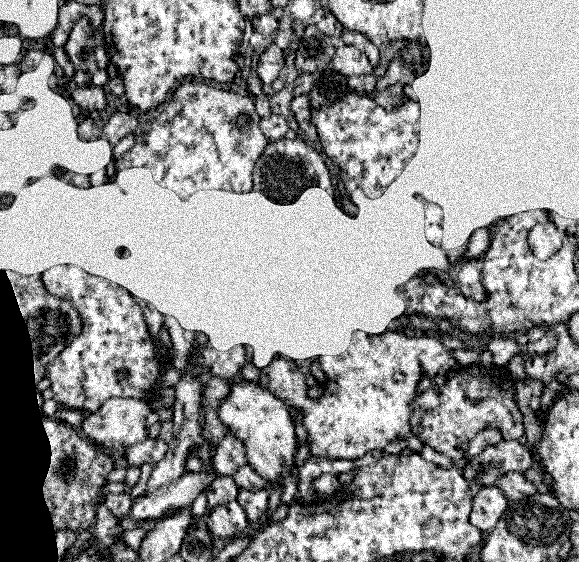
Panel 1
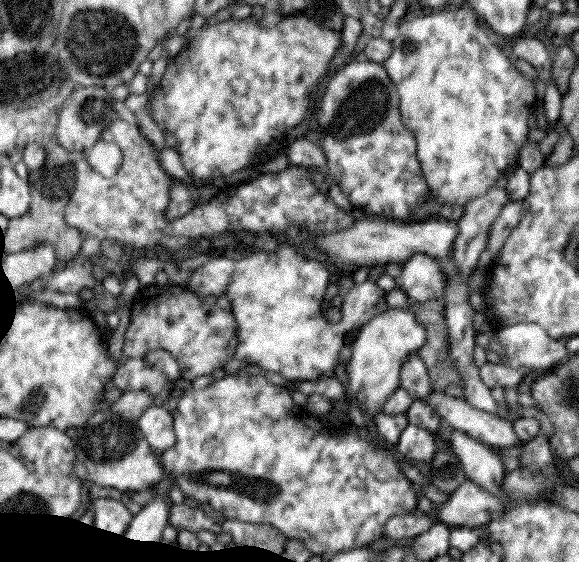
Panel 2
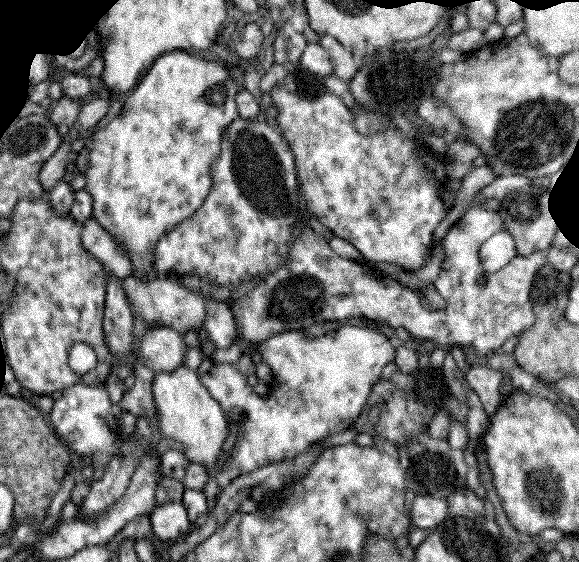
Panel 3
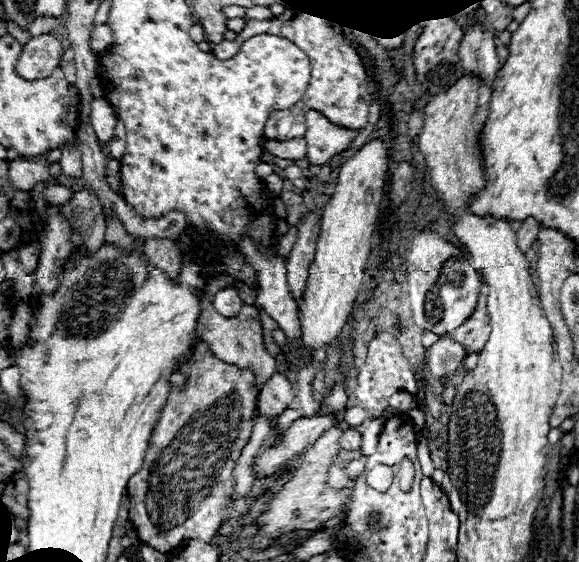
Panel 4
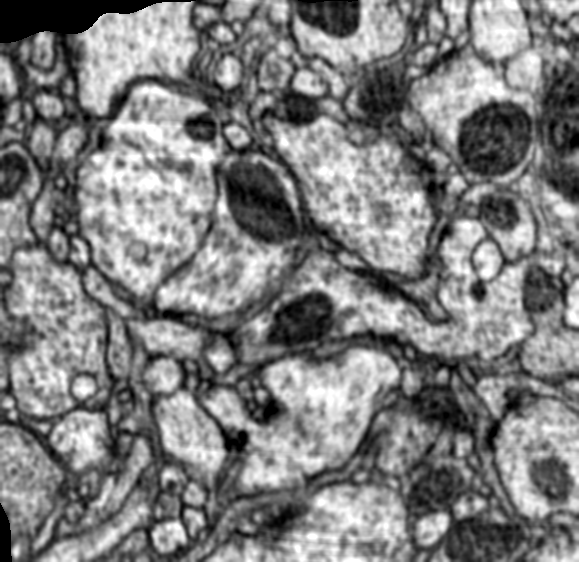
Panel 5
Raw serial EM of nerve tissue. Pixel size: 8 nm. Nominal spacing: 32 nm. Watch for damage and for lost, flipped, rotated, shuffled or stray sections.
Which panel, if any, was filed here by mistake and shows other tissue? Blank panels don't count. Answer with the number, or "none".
4

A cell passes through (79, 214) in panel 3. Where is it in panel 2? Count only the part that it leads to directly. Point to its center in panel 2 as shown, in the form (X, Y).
(530, 159)

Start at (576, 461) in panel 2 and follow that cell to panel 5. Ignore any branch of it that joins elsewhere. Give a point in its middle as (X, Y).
(20, 554)

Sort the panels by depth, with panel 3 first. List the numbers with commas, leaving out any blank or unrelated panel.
3, 5, 1, 2

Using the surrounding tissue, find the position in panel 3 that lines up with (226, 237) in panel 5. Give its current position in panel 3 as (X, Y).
(227, 199)

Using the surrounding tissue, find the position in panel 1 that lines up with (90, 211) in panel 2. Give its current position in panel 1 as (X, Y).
(558, 294)

